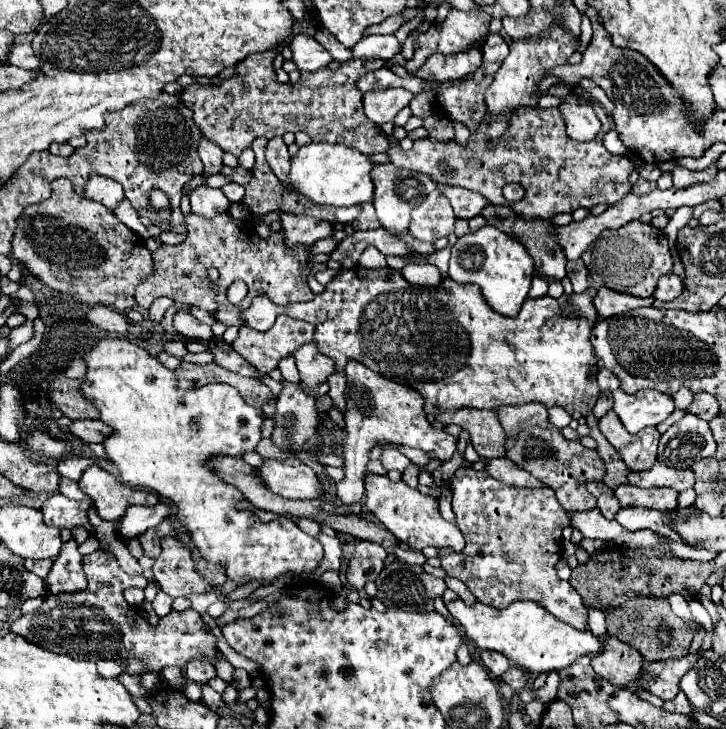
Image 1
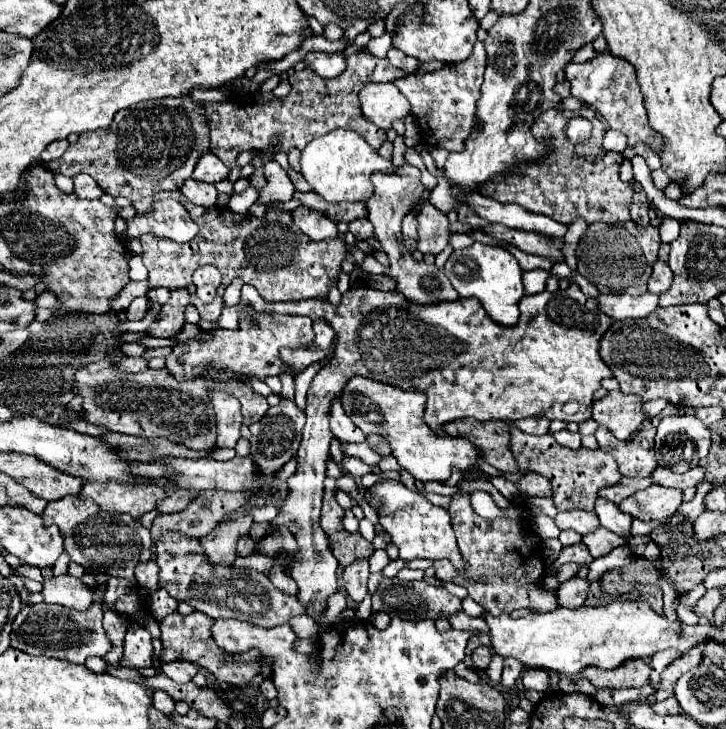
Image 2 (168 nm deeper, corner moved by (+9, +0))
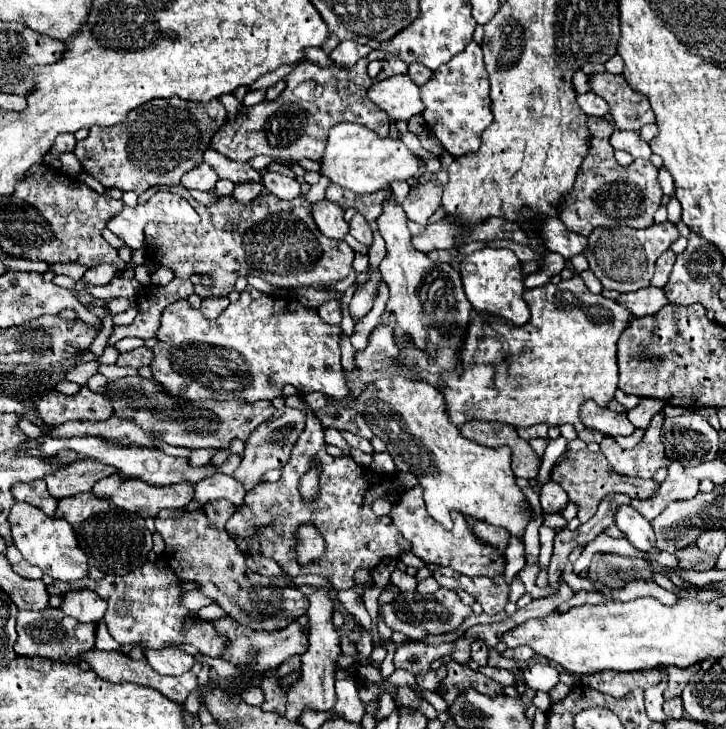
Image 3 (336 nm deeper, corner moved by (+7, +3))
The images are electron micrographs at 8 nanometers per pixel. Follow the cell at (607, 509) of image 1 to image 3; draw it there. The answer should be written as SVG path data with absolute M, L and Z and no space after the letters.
M621 505L617 509L615 523L627 535L627 541L633 543L637 549L645 553L655 551L655 535L649 521L645 521L645 517L641 517L631 505Z

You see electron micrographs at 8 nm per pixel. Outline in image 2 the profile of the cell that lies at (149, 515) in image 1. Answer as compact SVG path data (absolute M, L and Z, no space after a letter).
M177 488L177 490L173 490L165 500L161 500L155 510L157 510L159 514L173 514L173 512L183 510L189 502L191 502L191 498L189 498L187 490Z

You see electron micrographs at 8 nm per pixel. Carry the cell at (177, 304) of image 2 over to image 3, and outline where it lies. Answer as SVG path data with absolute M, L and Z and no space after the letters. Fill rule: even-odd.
M173 279L169 285L147 285L141 287L137 293L137 307L139 313L131 325L125 327L113 327L113 333L109 335L107 345L115 345L117 341L125 337L139 337L139 339L151 339L155 331L159 329L159 317L161 311L177 301L187 299L193 293L193 283L183 279ZM143 297L143 299L141 299Z

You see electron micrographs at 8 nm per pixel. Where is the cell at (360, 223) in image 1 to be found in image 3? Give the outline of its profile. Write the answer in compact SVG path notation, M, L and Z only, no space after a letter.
M357 213L355 217L353 217L353 221L349 223L349 233L357 239L357 241L361 241L363 245L371 245L371 241L373 241L373 231L371 231L371 227L369 227L369 223L365 221L365 217L361 215L361 213Z

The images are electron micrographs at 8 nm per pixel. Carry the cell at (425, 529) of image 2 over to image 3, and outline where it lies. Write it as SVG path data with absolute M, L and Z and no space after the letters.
M415 485L413 489L409 489L405 495L401 495L399 505L392 505L391 519L397 525L397 529L401 531L401 535L413 545L413 553L417 557L421 557L425 563L435 563L439 567L451 567L461 575L467 577L495 577L495 575L503 575L505 573L505 555L499 553L497 549L493 549L491 545L485 545L481 539L477 539L469 527L463 515L455 513L453 529L445 529L443 525L439 525L435 519L429 517L427 509L425 509L425 501L423 501L423 489L421 485Z

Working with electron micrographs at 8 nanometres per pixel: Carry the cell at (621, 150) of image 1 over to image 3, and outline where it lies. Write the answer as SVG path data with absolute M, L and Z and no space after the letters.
M615 131L611 135L611 145L615 149L623 149L627 153L631 153L633 157L641 157L641 159L649 159L651 149L649 143L645 143L639 137L639 131Z

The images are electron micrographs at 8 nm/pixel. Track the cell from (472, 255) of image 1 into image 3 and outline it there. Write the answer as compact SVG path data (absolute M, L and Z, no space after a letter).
M481 249L471 255L463 255L459 263L459 275L465 287L465 295L473 309L481 315L503 317L513 325L525 325L531 317L527 303L523 301L523 271L521 261L509 249Z

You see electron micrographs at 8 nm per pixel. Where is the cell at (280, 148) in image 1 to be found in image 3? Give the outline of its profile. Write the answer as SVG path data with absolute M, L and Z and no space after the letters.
M273 171L263 175L263 187L267 187L269 193L273 193L275 197L285 199L285 201L301 195L301 187L299 187L297 179L291 179L291 177L285 177L281 173L273 173Z

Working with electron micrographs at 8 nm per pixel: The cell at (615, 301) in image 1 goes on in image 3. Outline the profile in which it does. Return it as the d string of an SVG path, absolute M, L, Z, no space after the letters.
M651 285L645 287L645 289L639 289L635 293L623 293L619 299L623 301L623 305L629 309L629 313L633 317L653 315L661 307L665 307L665 303L669 303L663 289L657 289L657 287L651 287Z

